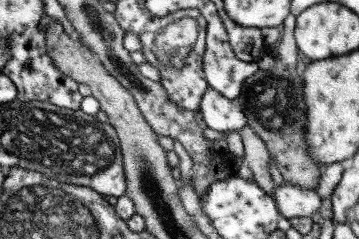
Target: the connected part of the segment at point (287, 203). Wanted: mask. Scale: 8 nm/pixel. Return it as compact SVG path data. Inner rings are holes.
M278 180L272 196L279 214L287 219L310 216L318 210L321 200L315 190L303 189Z

